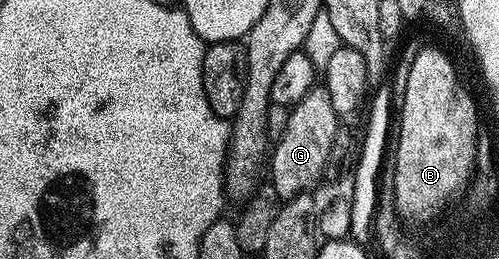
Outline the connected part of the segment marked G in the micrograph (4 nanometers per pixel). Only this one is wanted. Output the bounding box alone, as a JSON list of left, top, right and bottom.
[270,85,341,201]

